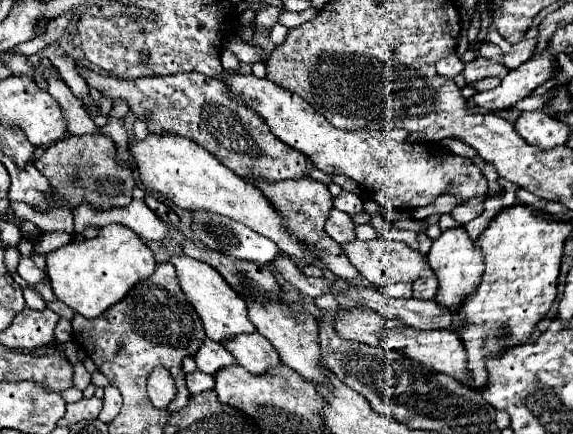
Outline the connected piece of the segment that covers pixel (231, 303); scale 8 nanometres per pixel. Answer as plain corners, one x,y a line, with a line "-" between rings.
185,254
171,256
169,262
177,268
181,288
189,296
189,302
195,306
197,314
201,316
207,338
211,338
215,342
225,342
227,338
235,338
239,334
255,332
255,324
251,324
251,320
247,316
245,300
239,298
239,294
235,294
235,290
231,290
231,286
223,280
223,276
215,268
207,266
205,262
191,260

